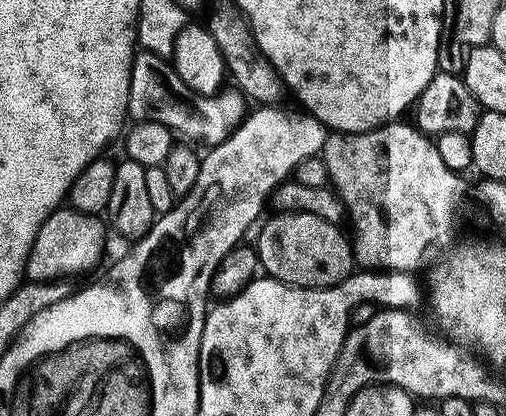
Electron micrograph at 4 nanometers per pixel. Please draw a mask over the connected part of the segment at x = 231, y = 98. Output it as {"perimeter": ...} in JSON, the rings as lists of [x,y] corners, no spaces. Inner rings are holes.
{"perimeter":[[[142,49],[134,57],[126,110],[131,120],[163,123],[179,136],[187,135],[195,139],[190,140],[195,144],[213,145],[223,143],[246,118],[248,103],[237,89],[224,89],[217,95],[201,95],[188,89],[178,74],[168,69],[167,60],[163,56]]]}

